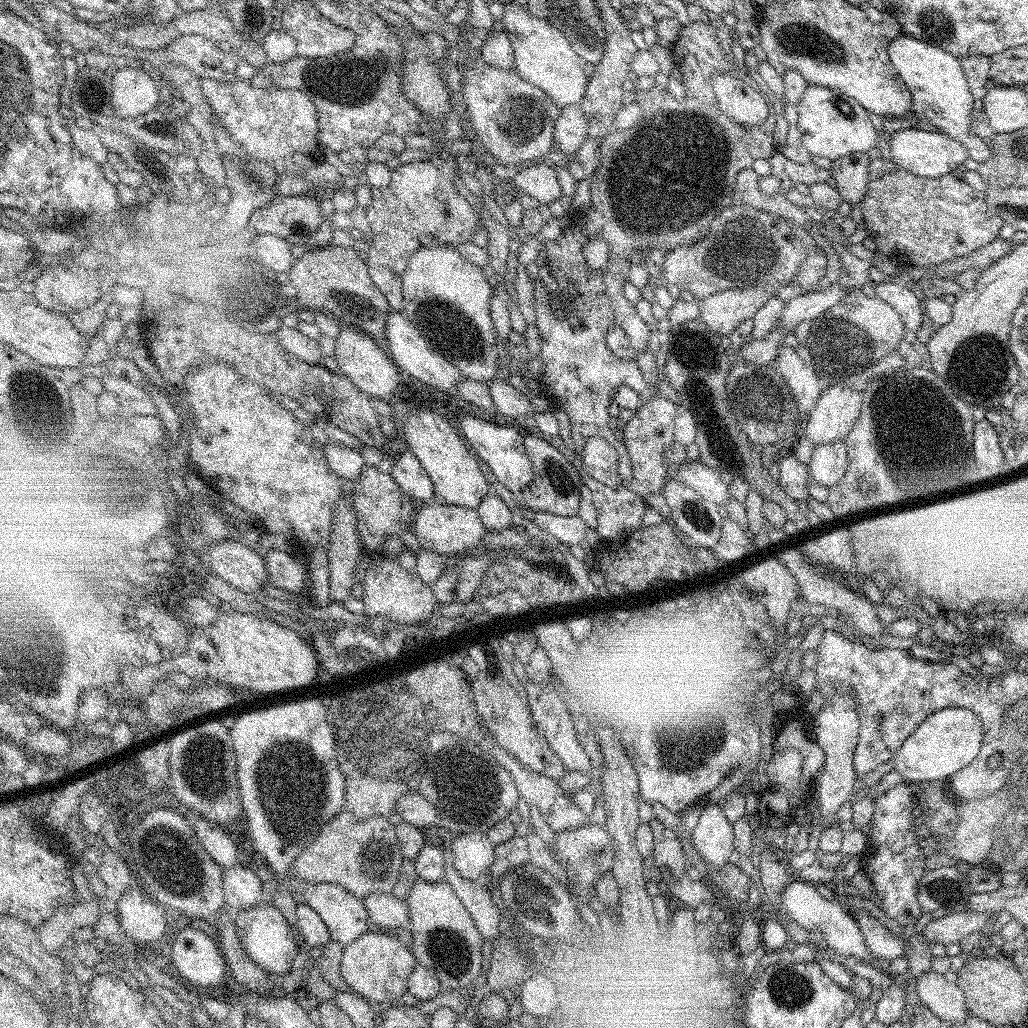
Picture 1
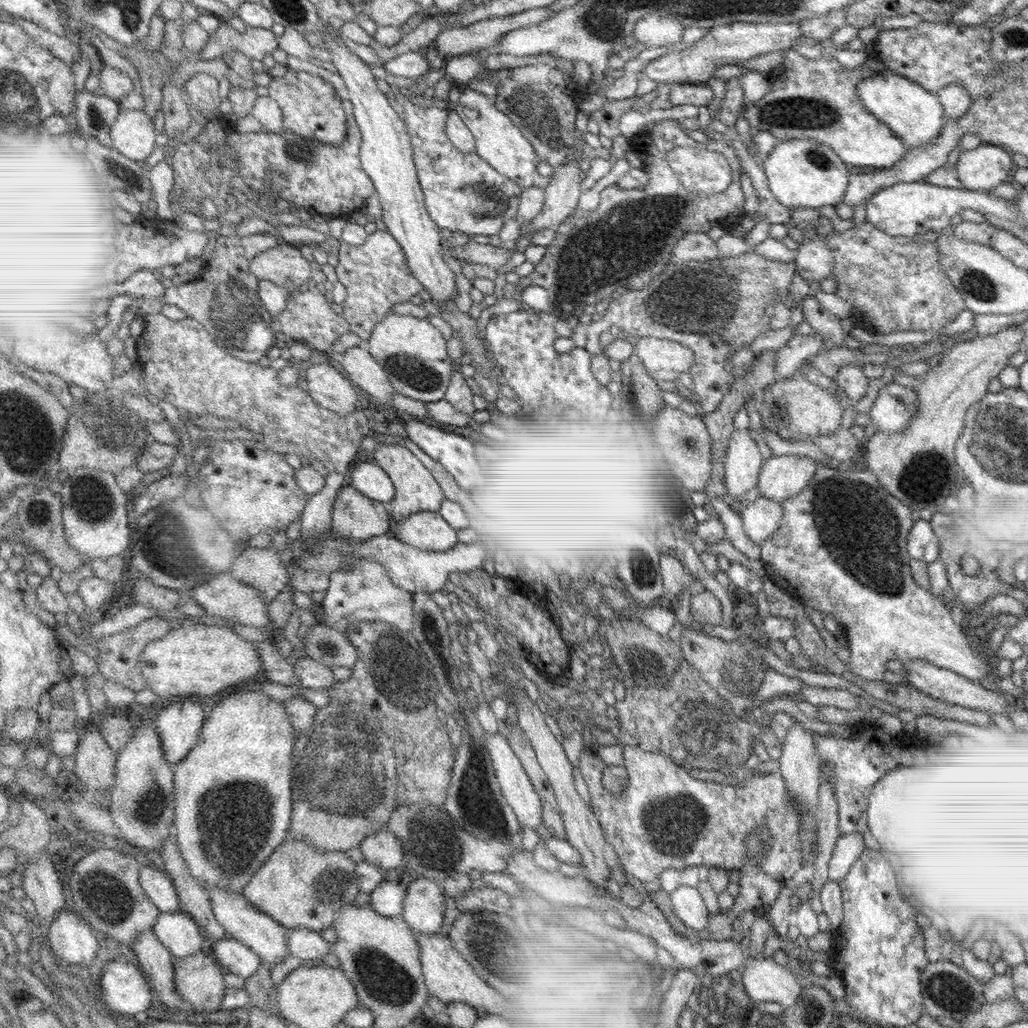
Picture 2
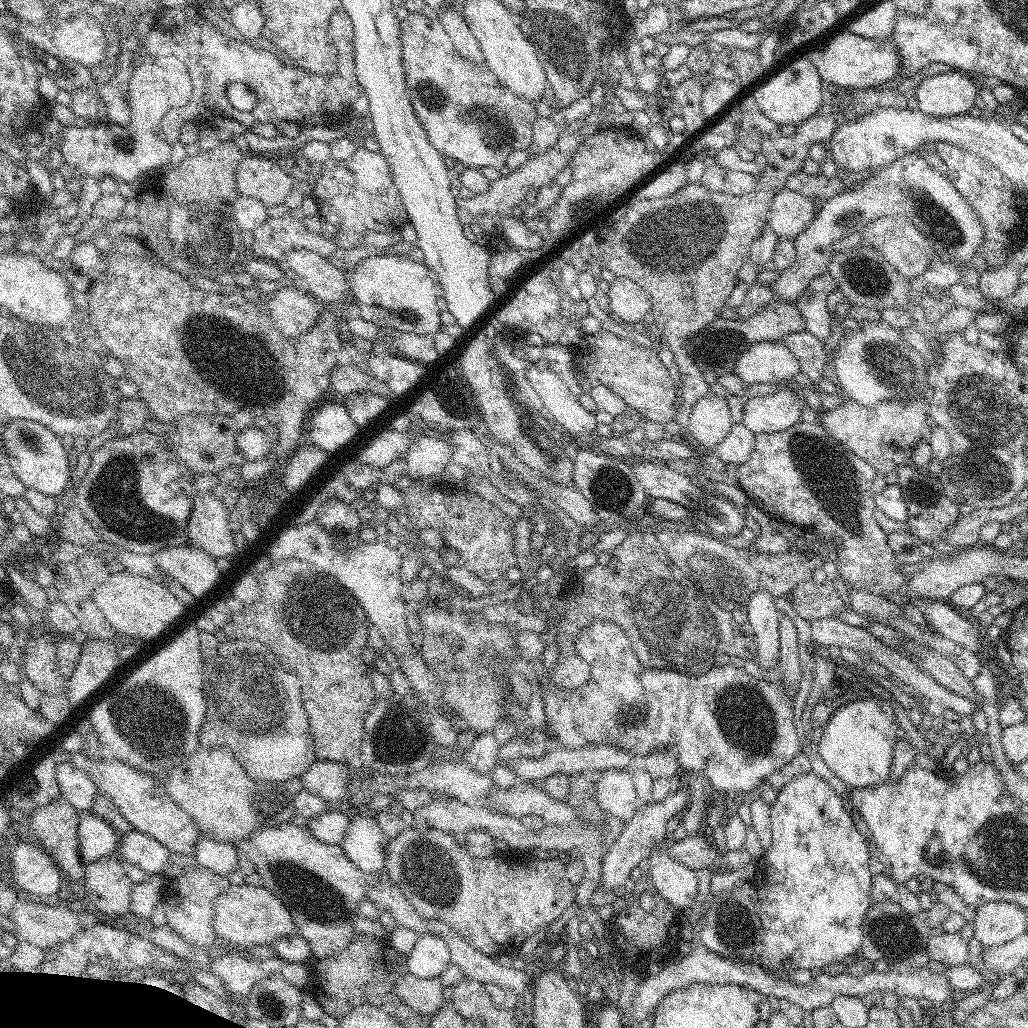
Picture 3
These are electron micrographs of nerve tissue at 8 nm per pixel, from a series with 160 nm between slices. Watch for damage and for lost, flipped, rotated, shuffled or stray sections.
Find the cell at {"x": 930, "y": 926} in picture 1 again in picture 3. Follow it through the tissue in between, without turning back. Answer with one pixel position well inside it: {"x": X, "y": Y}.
{"x": 950, "y": 949}

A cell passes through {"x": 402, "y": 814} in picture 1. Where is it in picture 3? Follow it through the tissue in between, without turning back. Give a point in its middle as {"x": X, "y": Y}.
{"x": 330, "y": 780}

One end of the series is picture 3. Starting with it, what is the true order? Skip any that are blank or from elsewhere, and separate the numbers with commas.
3, 2, 1

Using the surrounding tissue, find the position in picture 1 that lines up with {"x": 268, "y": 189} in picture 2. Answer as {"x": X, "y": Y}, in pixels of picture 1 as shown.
{"x": 277, "y": 132}

